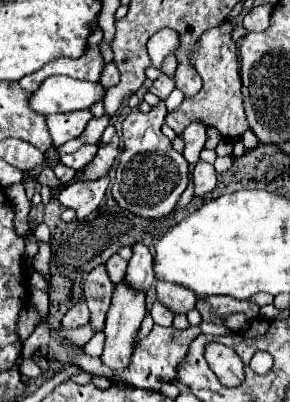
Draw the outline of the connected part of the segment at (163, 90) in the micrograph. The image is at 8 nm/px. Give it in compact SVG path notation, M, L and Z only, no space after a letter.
M159 75L153 85L151 85L151 93L155 93L159 99L167 99L169 93L175 89L175 77L171 75Z

